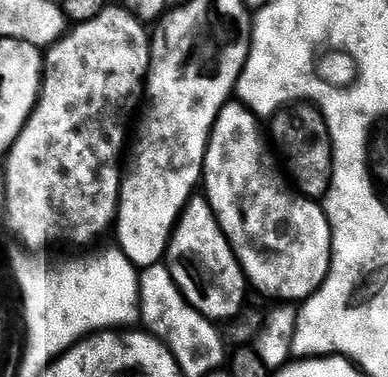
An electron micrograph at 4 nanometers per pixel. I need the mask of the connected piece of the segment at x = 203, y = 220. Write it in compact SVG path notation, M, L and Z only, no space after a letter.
M191 197L182 210L164 260L182 295L205 319L234 319L246 303L248 280L236 253L226 239L209 199Z

